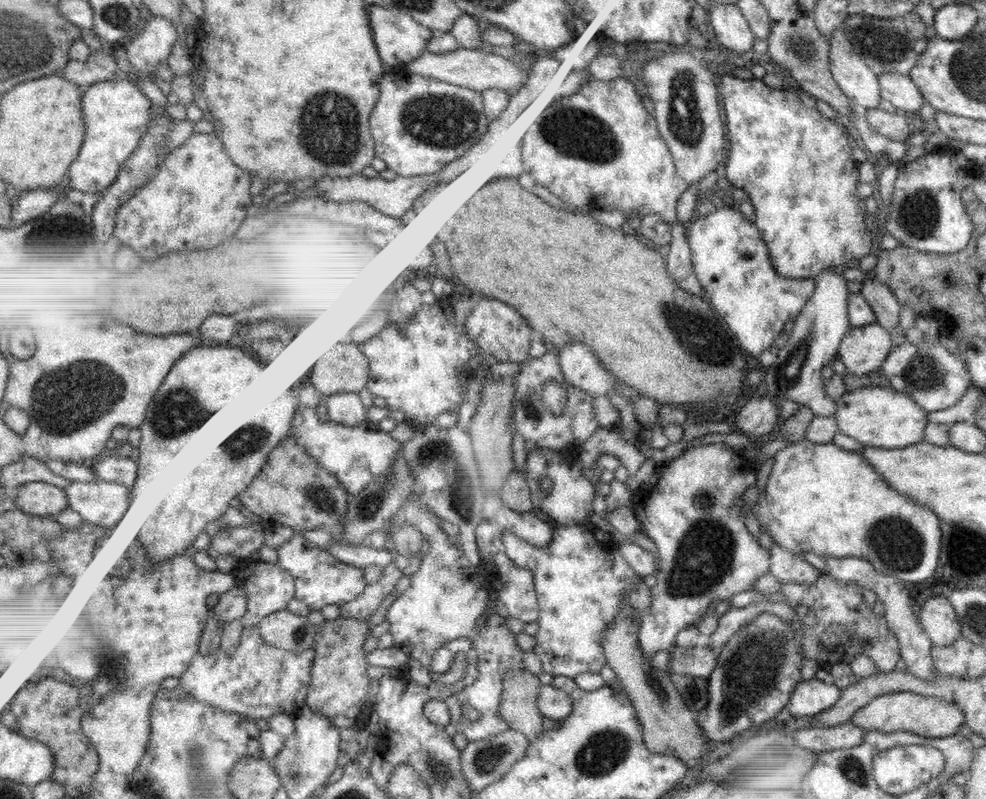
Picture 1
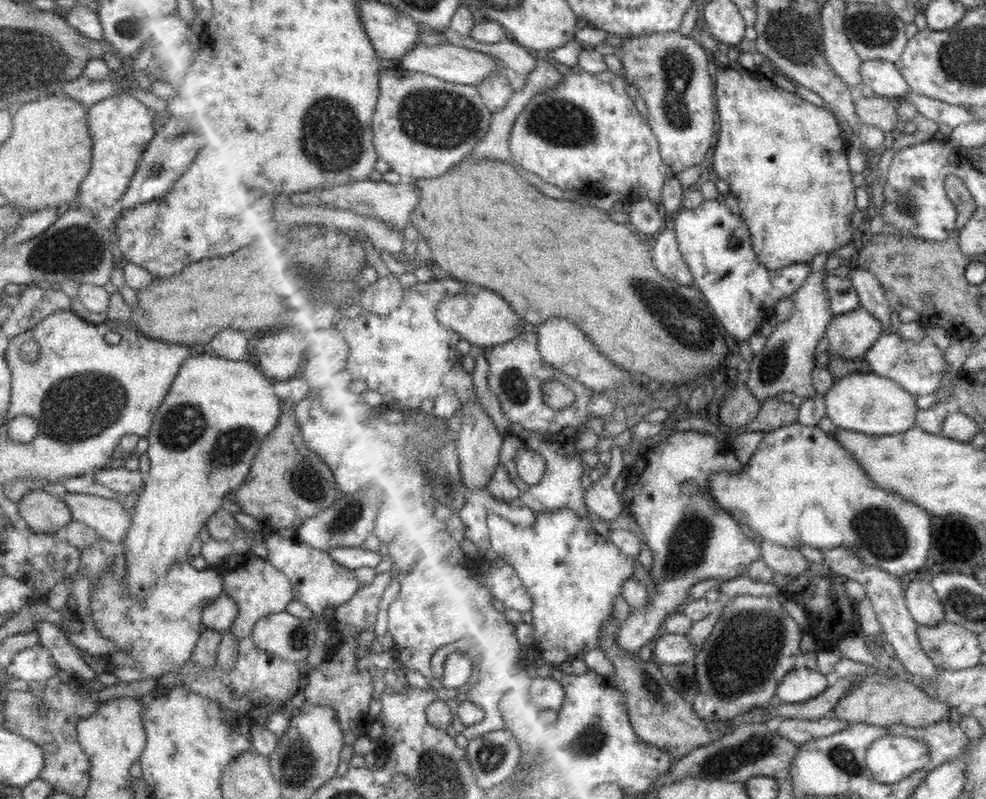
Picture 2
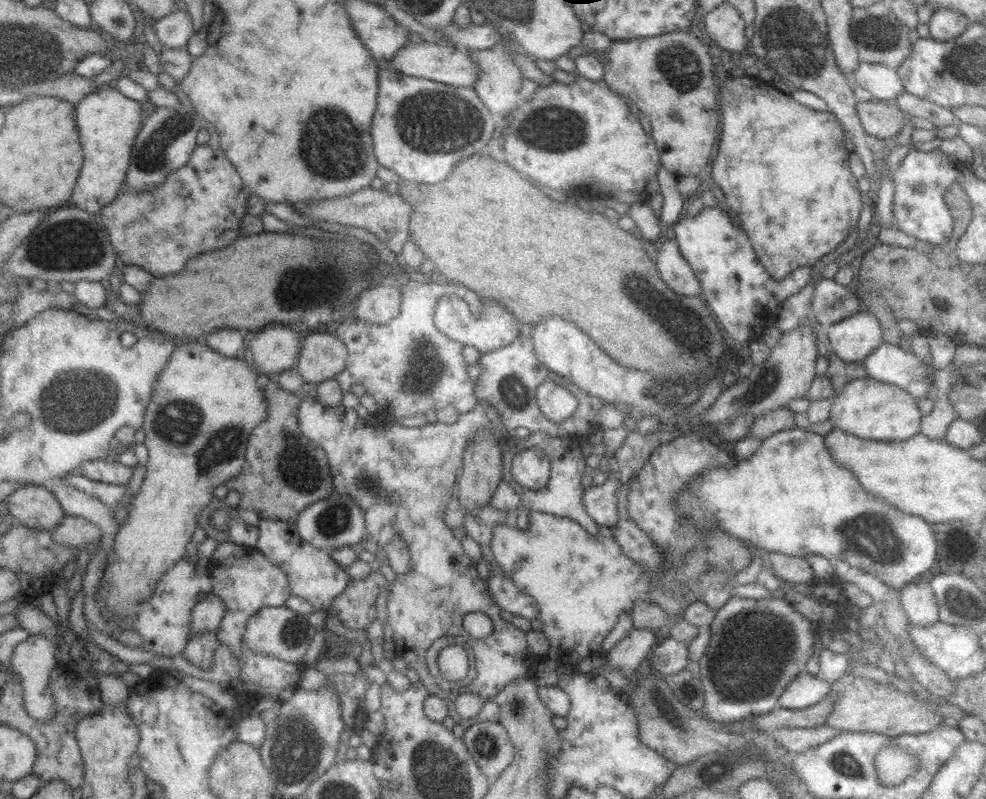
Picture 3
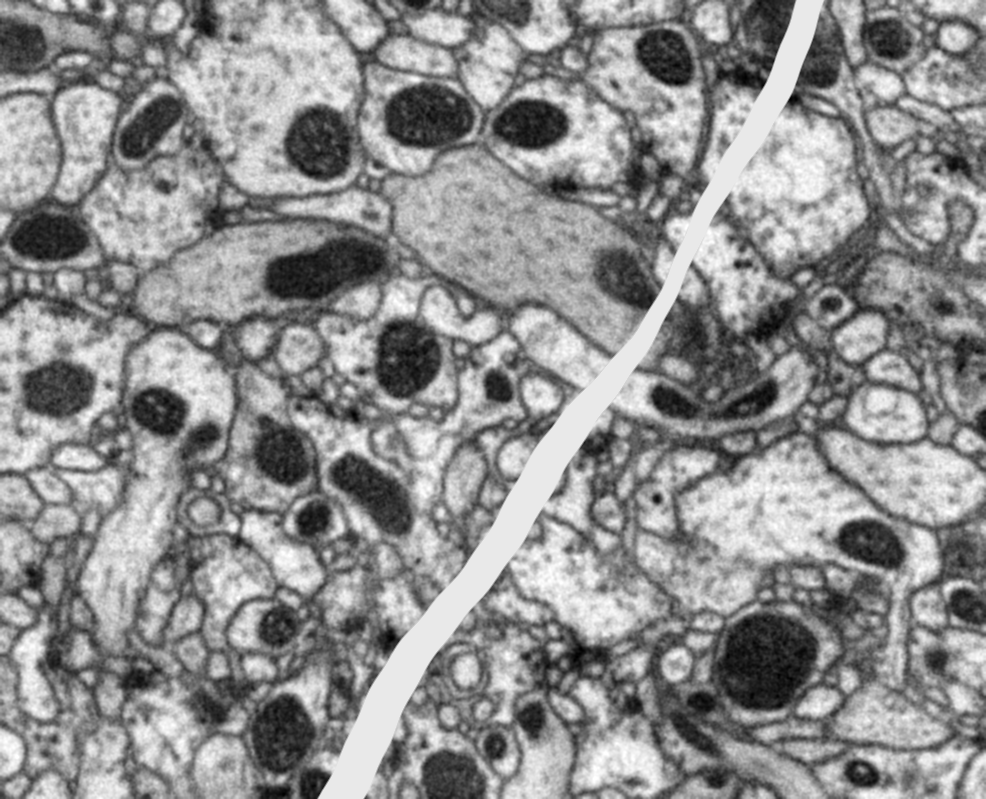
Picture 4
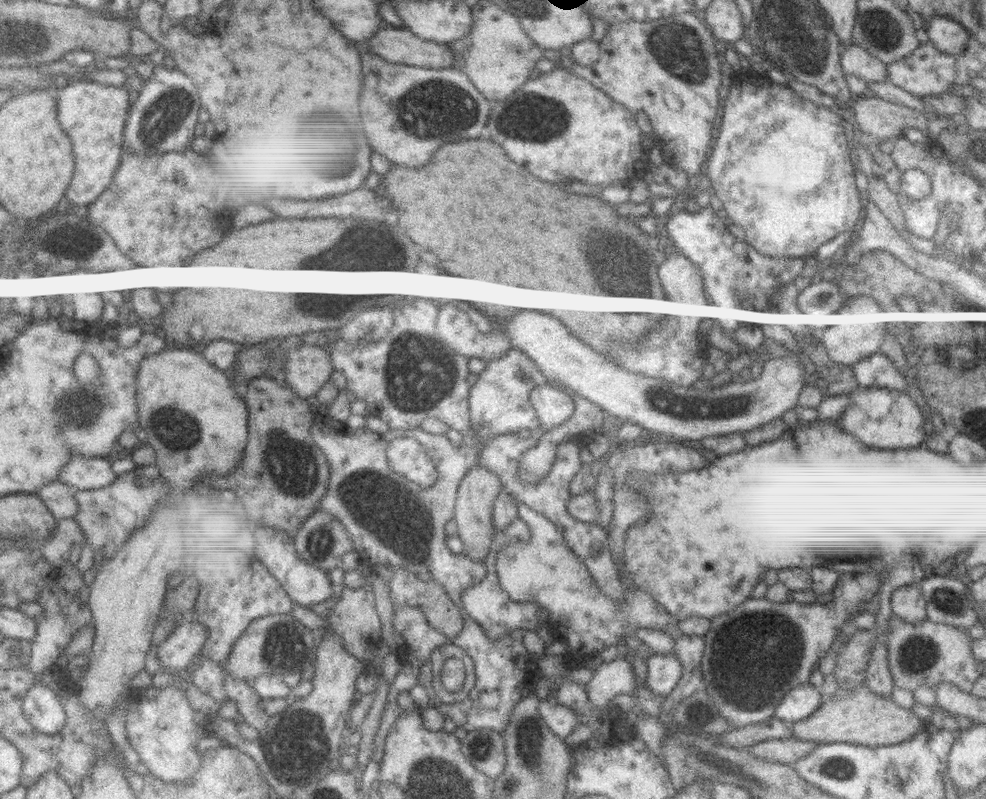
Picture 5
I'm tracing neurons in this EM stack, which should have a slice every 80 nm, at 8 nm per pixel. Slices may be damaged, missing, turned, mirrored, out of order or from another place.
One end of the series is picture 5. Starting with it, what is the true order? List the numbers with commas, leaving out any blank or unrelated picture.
5, 4, 3, 2, 1

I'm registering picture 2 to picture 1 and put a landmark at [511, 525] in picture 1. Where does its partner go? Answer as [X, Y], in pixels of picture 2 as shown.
[498, 510]

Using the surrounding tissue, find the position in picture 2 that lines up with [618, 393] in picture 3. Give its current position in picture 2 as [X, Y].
[615, 387]

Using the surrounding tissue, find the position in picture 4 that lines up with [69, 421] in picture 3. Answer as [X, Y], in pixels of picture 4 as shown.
[49, 409]

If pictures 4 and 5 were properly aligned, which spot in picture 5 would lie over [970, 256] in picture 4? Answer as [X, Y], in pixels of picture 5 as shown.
[965, 251]

